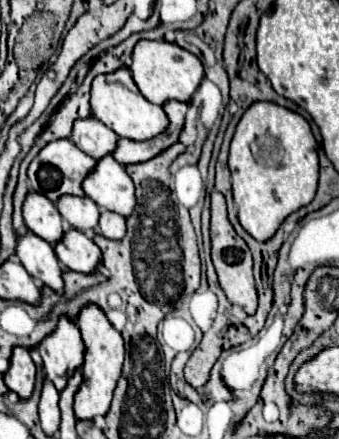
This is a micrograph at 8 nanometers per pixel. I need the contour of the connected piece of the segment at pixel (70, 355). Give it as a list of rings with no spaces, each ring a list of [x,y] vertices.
[[[62,316],[56,330],[42,340],[38,352],[44,360],[46,378],[56,386],[56,390],[62,392],[70,372],[82,368],[82,356],[86,348],[82,344],[78,326]]]

